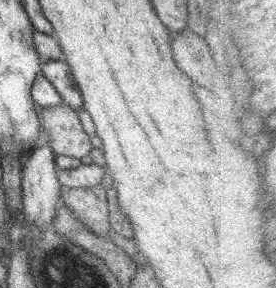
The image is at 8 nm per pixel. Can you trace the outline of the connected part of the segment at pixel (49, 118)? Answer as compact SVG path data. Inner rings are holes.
M70 106L44 108L40 122L45 140L56 155L80 159L93 150L91 138L83 131L77 111Z

